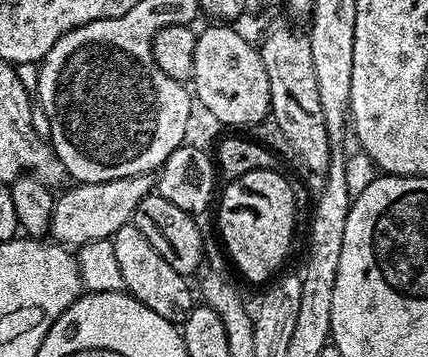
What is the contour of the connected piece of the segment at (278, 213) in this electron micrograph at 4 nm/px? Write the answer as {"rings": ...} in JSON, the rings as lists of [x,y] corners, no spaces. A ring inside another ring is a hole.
{"rings":[[[277,169],[251,171],[224,187],[226,189],[220,190],[219,204],[216,206],[221,241],[230,259],[247,280],[268,282],[274,276],[272,273],[284,263],[293,245],[293,224],[297,221],[293,189]]]}

